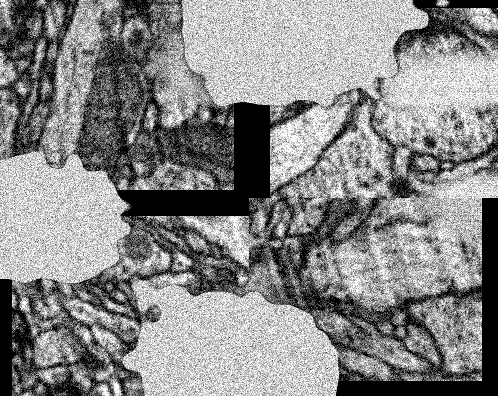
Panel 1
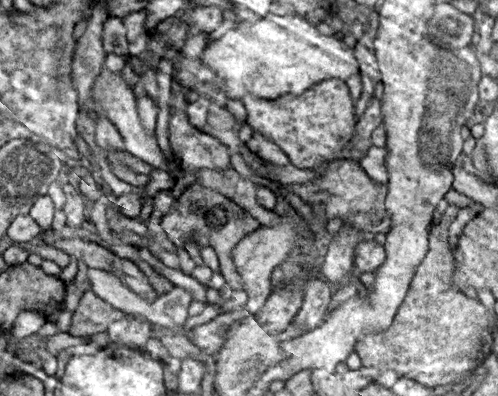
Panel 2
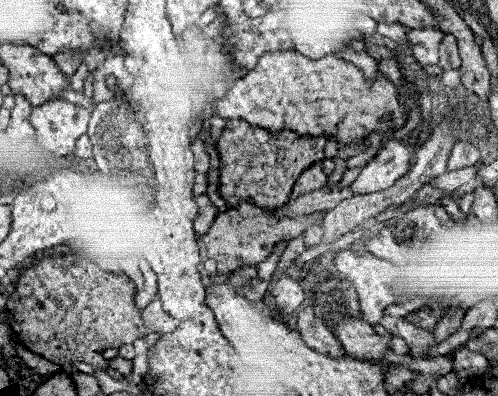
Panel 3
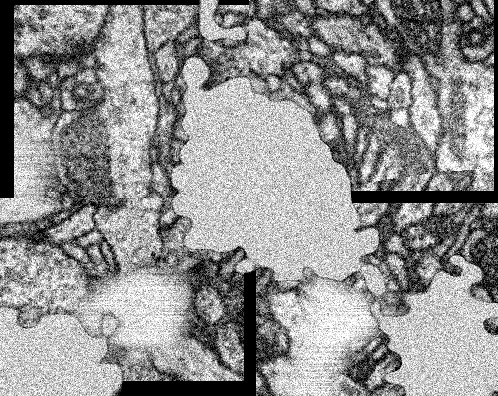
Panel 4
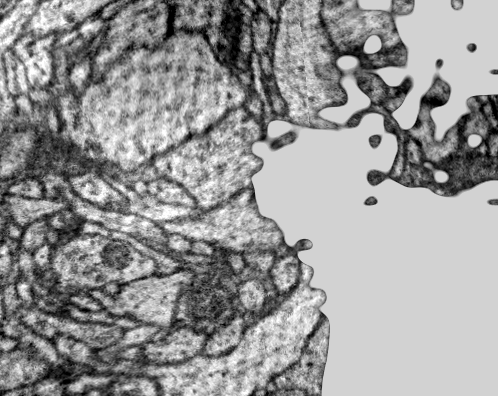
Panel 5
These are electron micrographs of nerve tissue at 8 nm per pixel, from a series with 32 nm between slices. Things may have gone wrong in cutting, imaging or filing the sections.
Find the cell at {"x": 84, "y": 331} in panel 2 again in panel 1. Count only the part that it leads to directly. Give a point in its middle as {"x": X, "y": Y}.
{"x": 57, "y": 346}

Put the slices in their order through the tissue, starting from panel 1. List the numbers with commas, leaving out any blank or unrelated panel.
1, 5, 3, 4, 2

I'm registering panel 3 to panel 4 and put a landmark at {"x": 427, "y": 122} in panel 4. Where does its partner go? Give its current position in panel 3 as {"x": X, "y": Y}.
{"x": 479, "y": 80}

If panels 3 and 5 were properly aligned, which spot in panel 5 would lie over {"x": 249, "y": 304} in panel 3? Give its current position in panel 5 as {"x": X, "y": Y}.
{"x": 289, "y": 296}

